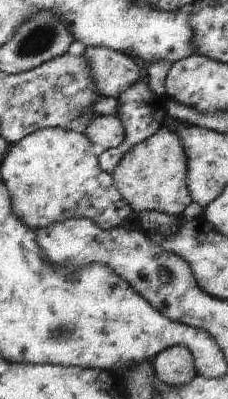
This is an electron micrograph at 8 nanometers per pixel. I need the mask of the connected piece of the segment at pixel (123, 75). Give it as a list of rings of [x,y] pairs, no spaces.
[[[97,46],[85,48],[81,56],[85,56],[89,70],[93,72],[93,86],[97,94],[105,98],[116,98],[131,84],[146,80],[146,68],[141,68],[123,52]]]

